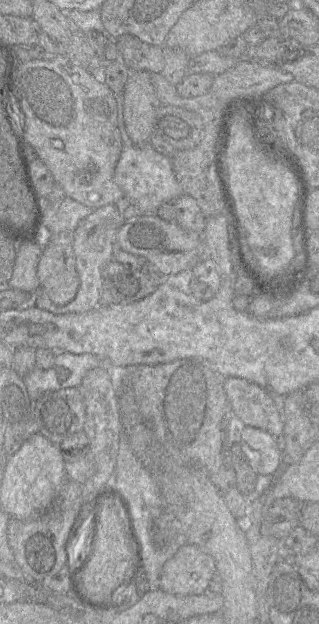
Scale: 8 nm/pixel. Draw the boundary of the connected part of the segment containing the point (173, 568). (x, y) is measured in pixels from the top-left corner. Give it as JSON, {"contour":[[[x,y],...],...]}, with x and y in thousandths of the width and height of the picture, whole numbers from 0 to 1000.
{"contour":[[[583,870],[542,893],[524,897],[508,910],[498,942],[552,955],[624,954],[652,947],[658,929],[680,917],[671,894],[618,875]]]}

